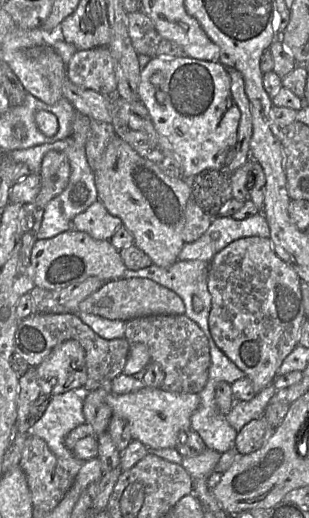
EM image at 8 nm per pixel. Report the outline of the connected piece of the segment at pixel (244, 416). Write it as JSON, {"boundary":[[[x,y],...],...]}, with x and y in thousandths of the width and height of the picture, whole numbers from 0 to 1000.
{"boundary":[[[877,741],[806,774],[764,774],[731,803],[741,819],[764,834],[773,834],[799,817],[851,803],[890,755],[896,755],[890,745]]]}

